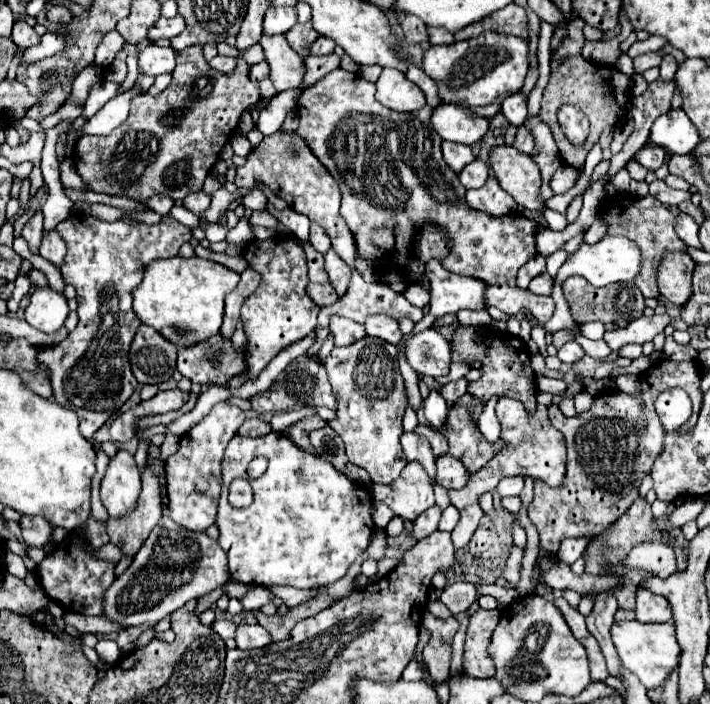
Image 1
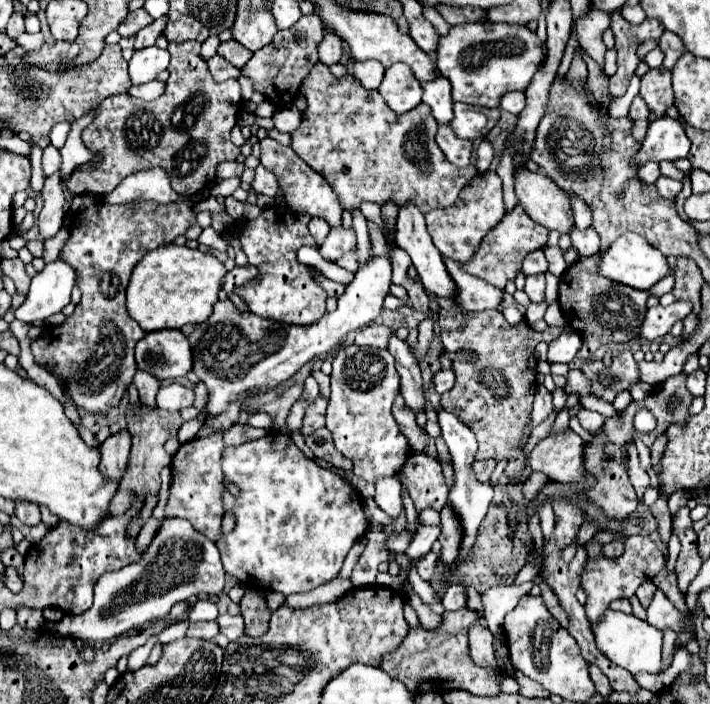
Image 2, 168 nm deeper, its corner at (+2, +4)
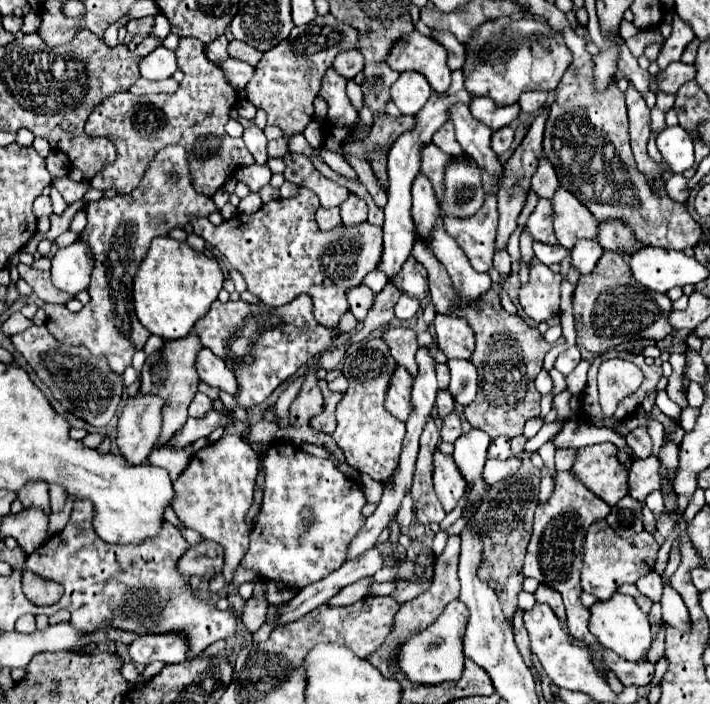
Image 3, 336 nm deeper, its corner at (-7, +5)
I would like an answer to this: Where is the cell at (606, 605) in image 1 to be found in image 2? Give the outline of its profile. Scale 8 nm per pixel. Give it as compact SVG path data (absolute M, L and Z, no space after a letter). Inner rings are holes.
M642 535L628 537L626 549L618 559L604 557L600 553L600 543L596 543L596 541L588 541L586 551L588 551L588 561L586 561L586 567L582 573L582 589L588 595L586 615L588 615L588 621L594 625L600 621L600 617L604 615L604 611L608 609L608 605L614 599L634 595L634 591L638 589L640 583L652 581L666 565L666 555L656 547L656 543L650 537L642 537Z

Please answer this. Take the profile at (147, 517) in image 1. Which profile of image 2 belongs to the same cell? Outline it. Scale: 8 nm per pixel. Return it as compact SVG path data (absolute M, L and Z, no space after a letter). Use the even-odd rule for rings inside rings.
M128 407L126 419L128 419L128 431L132 435L132 453L130 453L128 469L120 481L120 487L114 495L114 499L110 501L110 515L116 515L116 517L124 515L134 501L146 501L146 497L152 497L158 493L160 471L164 465L170 465L170 455L164 451L164 441L168 437L174 437L178 433L180 425L184 423L180 413L170 413L170 411L162 411L162 409L152 413L146 407L142 407L140 417L134 417Z

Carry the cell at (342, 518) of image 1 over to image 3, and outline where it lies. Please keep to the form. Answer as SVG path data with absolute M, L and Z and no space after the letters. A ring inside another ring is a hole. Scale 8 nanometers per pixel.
M281 440L271 444L263 460L263 472L263 504L241 566L255 570L267 580L301 584L301 588L341 568L351 538L365 522L361 508L367 500L359 484L347 478L331 458L311 456L307 450ZM303 506L313 510L311 526L305 526L301 520Z

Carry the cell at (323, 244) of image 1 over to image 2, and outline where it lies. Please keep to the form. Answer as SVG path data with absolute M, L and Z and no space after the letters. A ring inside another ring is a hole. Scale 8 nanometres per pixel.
M312 217L310 223L308 223L308 229L310 229L310 233L312 233L312 237L316 239L318 245L324 243L324 239L326 239L326 235L328 235L328 231L330 231L328 223L326 223L324 219L320 219L320 217Z

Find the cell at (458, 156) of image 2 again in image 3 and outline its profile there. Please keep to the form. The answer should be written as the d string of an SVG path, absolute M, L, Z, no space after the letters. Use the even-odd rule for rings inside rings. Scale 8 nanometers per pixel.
M445 122L435 134L433 134L433 144L439 146L443 152L447 152L449 156L459 156L461 154L461 146L457 144L457 138L455 138L455 128L453 128L453 122Z

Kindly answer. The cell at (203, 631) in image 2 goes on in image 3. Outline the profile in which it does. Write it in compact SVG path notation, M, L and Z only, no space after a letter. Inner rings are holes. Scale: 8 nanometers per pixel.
M157 634L157 636L139 636L129 644L129 656L135 664L147 666L151 662L175 664L187 658L187 646L175 634Z

